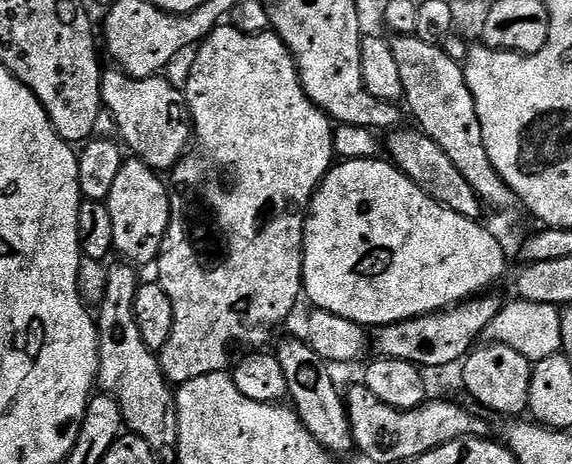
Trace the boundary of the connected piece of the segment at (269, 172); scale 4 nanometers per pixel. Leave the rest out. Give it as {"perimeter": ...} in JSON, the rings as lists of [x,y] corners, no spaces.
{"perimeter":[[[224,22],[197,45],[193,55],[195,55],[195,61],[192,62],[191,69],[187,72],[185,99],[187,110],[191,113],[193,140],[196,145],[199,143],[199,152],[193,153],[192,151],[184,155],[170,173],[173,191],[171,192],[169,228],[163,239],[157,261],[157,269],[159,268],[157,283],[163,287],[165,294],[169,294],[169,302],[173,302],[173,318],[175,319],[173,330],[169,334],[169,342],[165,342],[165,346],[157,355],[163,377],[172,386],[187,384],[193,378],[201,378],[214,372],[227,372],[232,363],[231,347],[234,344],[248,344],[248,349],[251,350],[262,349],[266,345],[263,343],[274,334],[275,327],[290,318],[299,296],[301,300],[304,295],[303,231],[311,207],[311,198],[313,193],[319,189],[319,183],[331,171],[337,160],[333,121],[305,94],[299,82],[299,71],[295,66],[295,61],[291,58],[291,51],[273,30],[245,34],[240,28]]]}

